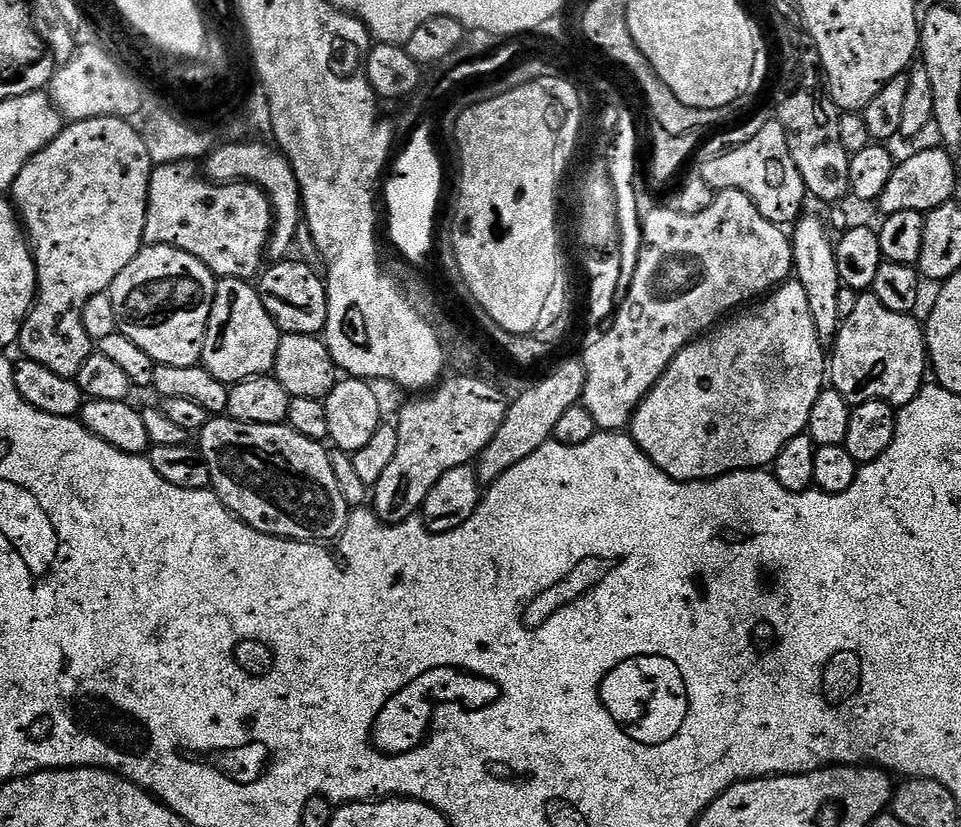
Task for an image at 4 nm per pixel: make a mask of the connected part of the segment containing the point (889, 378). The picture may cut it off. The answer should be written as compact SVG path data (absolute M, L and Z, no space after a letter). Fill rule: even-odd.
M871 294L857 295L856 305L854 306L854 314L850 314L850 318L846 318L840 325L840 331L836 334L836 339L830 348L830 384L835 388L838 394L842 394L842 398L848 400L849 405L855 406L862 402L870 402L871 400L881 400L893 406L903 406L909 404L911 400L920 393L921 388L926 383L924 377L924 368L929 367L930 361L928 359L928 350L926 347L926 332L920 324L916 321L917 317L912 314L898 314L894 310L886 310L886 306L882 306L882 302L878 302L878 298Z

